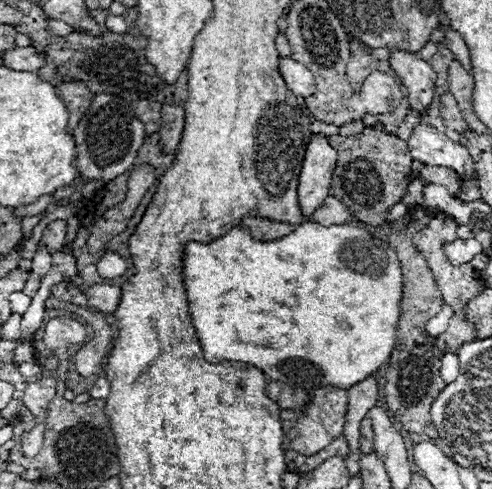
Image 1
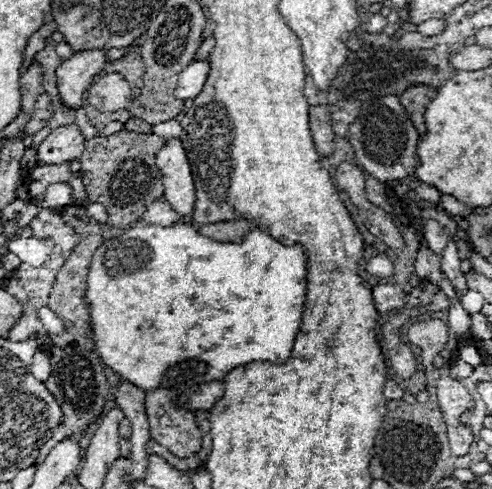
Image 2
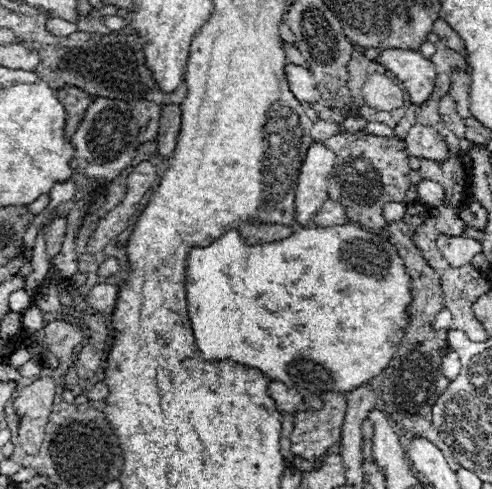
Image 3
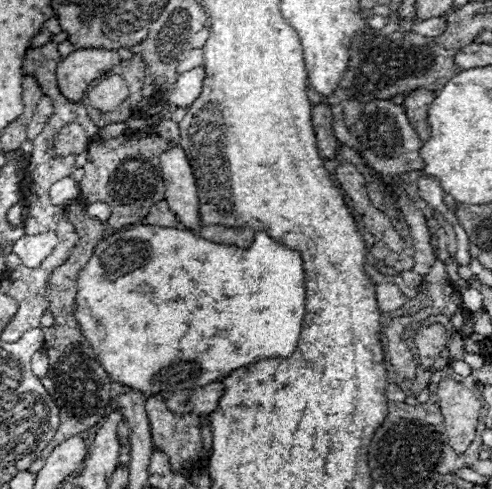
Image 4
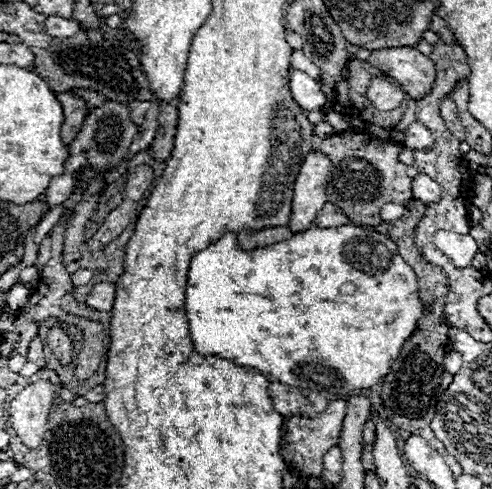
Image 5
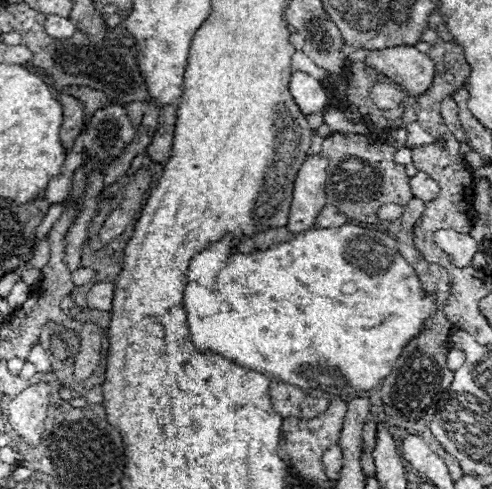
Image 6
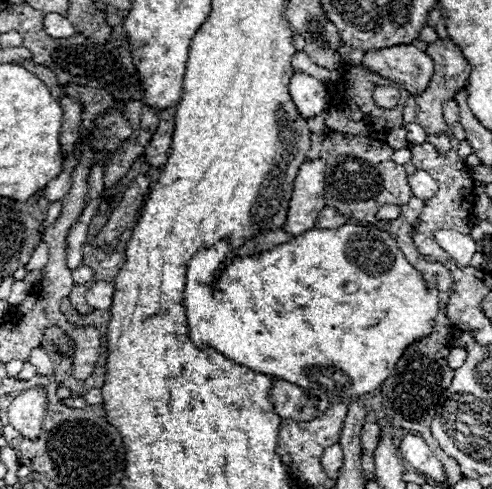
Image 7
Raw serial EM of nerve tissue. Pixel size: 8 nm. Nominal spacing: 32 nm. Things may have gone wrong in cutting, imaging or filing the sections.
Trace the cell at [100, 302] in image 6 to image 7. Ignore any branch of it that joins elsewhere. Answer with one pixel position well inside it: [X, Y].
[100, 296]

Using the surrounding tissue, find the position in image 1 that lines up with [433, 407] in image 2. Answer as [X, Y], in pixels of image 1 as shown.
[58, 407]

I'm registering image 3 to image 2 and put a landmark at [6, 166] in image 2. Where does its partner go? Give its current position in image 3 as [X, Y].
[485, 166]

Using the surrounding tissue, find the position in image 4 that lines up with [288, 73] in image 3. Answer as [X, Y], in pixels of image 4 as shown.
[203, 73]

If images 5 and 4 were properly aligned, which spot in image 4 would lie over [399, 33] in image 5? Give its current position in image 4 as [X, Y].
[92, 33]

